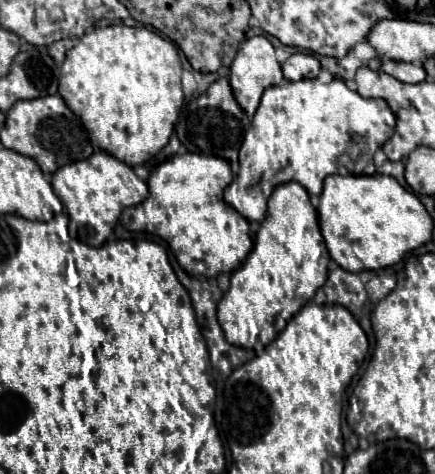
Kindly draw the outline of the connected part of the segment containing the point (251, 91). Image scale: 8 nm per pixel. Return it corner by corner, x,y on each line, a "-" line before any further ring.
264,35
246,39
242,43
242,47
238,49
232,65
230,65
230,87
234,91
234,97
236,97
238,105
248,113
248,117
252,117
254,111
258,109
258,103
260,103
260,97
262,97
264,89
270,87
270,85
282,85
282,83
284,83
282,67
276,61
272,43

